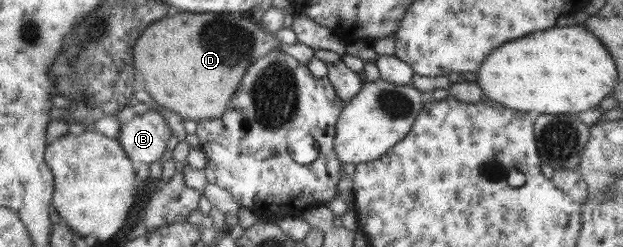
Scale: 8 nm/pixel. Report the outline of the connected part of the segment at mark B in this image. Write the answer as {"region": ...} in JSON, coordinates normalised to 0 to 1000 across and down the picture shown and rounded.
{"region":[[[233,449],[194,498],[185,559],[212,656],[241,664],[258,636],[274,547],[254,453]]]}

